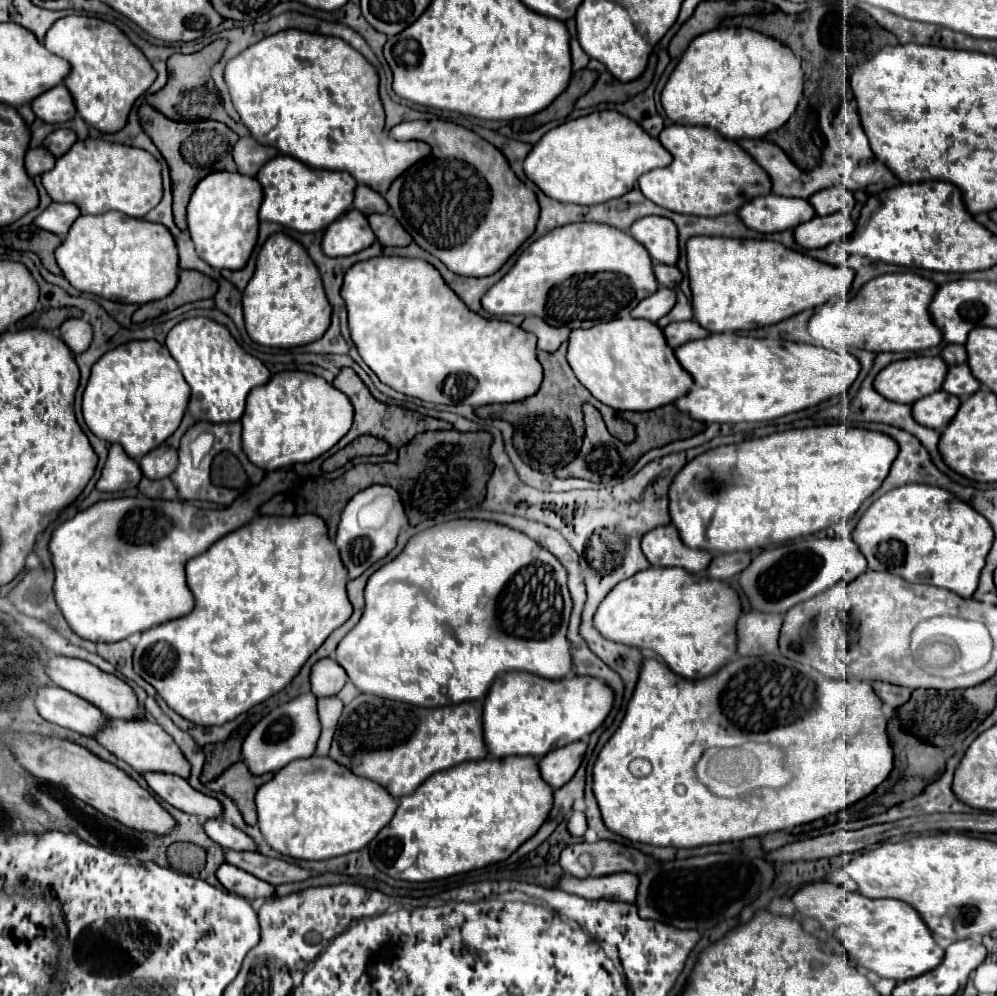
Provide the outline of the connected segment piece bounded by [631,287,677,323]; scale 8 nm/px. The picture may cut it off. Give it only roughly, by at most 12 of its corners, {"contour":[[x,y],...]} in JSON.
{"contour":[[659,287],[631,315],[657,323],[677,303],[673,289]]}

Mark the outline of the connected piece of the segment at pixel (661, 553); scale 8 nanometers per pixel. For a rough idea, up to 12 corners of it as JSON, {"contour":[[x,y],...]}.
{"contour":[[673,525],[649,531],[641,549],[653,567],[701,573],[709,551],[687,547]]}

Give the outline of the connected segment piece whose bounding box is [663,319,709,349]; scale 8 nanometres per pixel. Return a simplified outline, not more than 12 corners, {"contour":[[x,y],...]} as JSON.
{"contour":[[695,319],[671,323],[663,329],[667,343],[683,343],[707,337]]}

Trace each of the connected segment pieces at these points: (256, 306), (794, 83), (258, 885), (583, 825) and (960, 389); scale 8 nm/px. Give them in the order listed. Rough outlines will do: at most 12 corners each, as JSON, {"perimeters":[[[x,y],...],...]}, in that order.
{"perimeters":[[[273,233],[243,291],[249,337],[297,347],[333,307],[305,247]],[[753,29],[689,43],[661,93],[675,123],[777,131],[801,59]],[[223,863],[217,879],[243,899],[271,899],[275,887]],[[573,811],[567,819],[571,835],[583,837],[587,831],[585,813]],[[969,365],[949,367],[943,391],[965,401],[979,389]]]}

